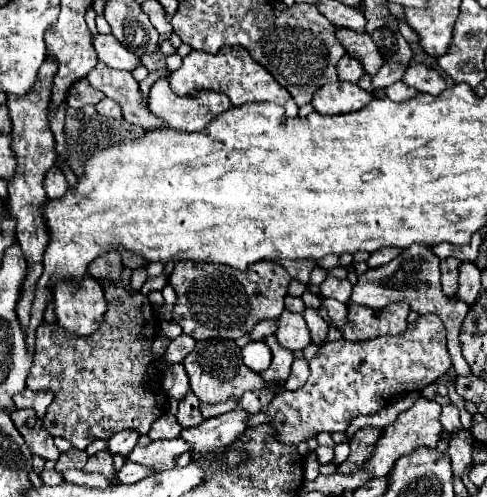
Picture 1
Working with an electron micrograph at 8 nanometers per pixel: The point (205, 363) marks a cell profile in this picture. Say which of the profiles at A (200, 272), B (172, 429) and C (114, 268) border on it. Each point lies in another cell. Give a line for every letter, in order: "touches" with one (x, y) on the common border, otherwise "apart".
A: touches (215, 337)
B: apart
C: apart

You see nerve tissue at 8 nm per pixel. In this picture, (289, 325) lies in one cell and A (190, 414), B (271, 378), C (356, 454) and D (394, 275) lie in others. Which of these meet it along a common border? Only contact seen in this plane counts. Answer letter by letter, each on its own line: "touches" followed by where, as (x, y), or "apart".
A: apart
B: touches (281, 344)
C: apart
D: apart

